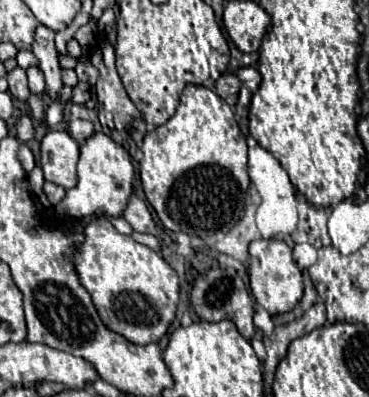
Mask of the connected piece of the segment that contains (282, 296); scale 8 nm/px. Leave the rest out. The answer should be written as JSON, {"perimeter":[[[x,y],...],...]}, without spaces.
{"perimeter":[[[259,239],[249,245],[249,287],[255,301],[269,311],[269,315],[279,315],[293,311],[303,297],[303,275],[293,261],[291,247],[277,239]]]}

